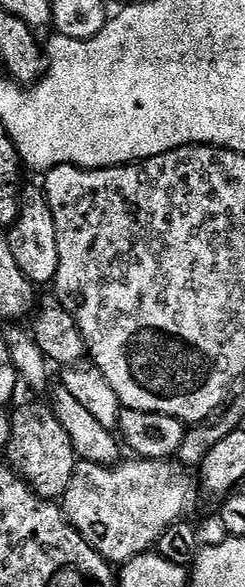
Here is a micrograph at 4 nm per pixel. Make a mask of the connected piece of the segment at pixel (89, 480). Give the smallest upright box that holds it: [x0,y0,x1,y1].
[61,458,201,566]

